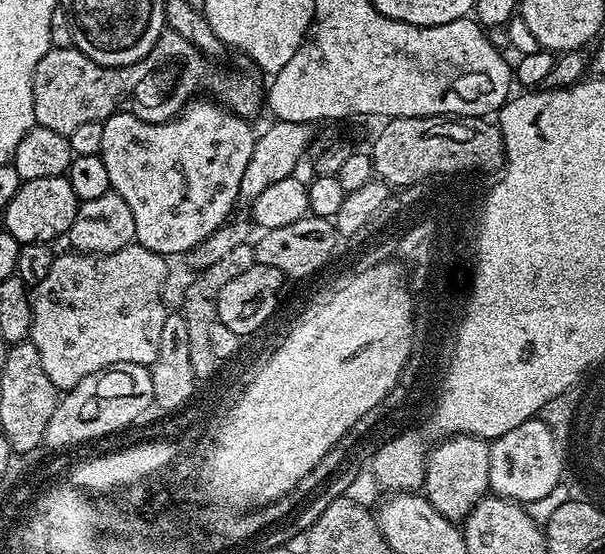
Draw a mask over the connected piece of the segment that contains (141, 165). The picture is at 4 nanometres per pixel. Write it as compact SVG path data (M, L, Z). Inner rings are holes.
M194 101L185 113L166 123L149 123L137 119L129 111L118 111L102 123L102 160L108 168L112 190L124 197L124 201L128 201L128 209L132 209L137 246L163 257L182 257L188 249L204 241L204 237L231 218L230 210L234 203L239 202L240 177L244 177L244 168L252 157L256 131L246 124L249 122L245 118L235 115L225 106L217 106Z

